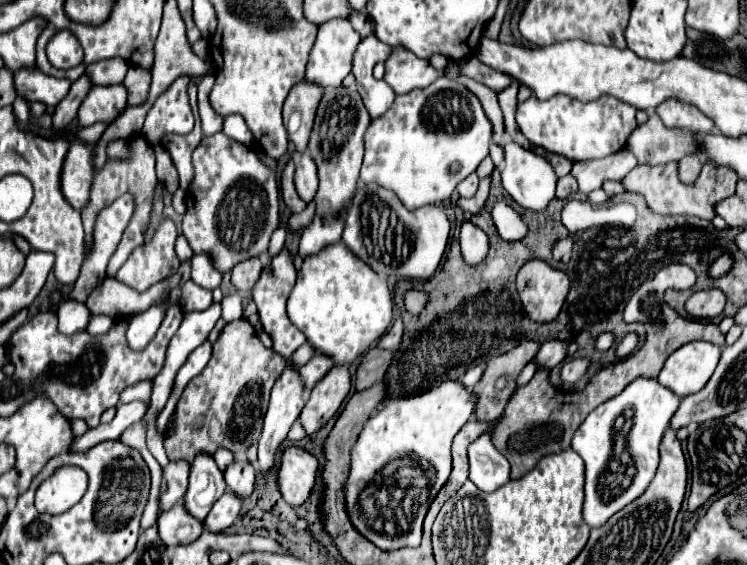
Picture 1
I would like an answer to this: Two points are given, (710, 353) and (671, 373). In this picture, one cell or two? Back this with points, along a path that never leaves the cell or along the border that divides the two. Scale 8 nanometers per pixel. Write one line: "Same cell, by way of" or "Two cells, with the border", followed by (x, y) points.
Same cell, by way of (691, 360)

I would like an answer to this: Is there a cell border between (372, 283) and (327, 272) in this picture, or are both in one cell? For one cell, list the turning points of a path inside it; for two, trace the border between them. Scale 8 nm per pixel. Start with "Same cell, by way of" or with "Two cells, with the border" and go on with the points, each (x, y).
Same cell, by way of (353, 273)

